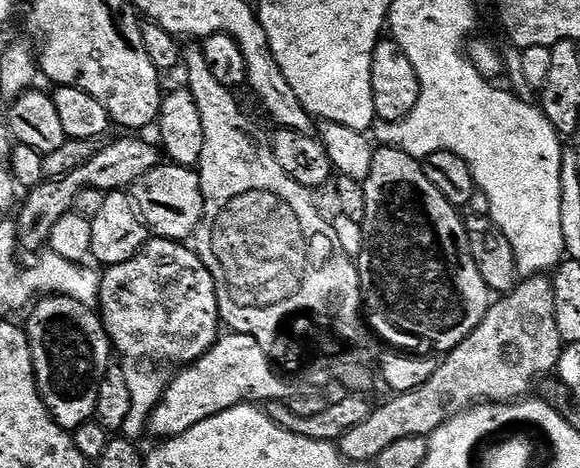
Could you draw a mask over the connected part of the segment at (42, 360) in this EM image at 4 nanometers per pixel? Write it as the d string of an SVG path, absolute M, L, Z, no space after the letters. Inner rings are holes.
M49 295L37 300L26 318L40 398L63 429L75 431L95 418L98 387L114 353L99 312L72 298Z

